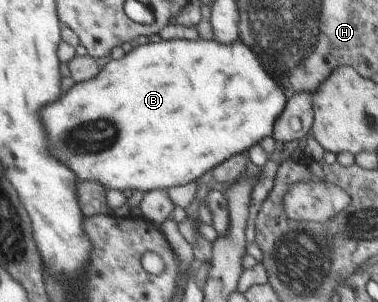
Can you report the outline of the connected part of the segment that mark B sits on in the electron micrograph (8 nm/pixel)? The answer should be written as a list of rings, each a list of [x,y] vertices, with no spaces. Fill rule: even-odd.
[[[240,39],[227,46],[214,40],[160,40],[140,46],[133,44],[130,52],[117,60],[108,61],[94,77],[73,84],[64,93],[64,97],[58,97],[52,105],[48,105],[48,109],[40,109],[40,121],[44,125],[44,131],[48,133],[48,145],[50,145],[52,157],[56,157],[60,163],[68,165],[72,169],[72,173],[76,173],[76,179],[99,183],[104,191],[115,189],[122,192],[128,189],[128,191],[141,191],[145,194],[151,190],[167,190],[168,187],[196,181],[200,175],[225,159],[247,151],[254,144],[258,144],[263,137],[271,135],[279,113],[286,107],[286,101],[287,99],[275,79],[274,81],[270,79],[266,62],[256,60],[251,49]]]

